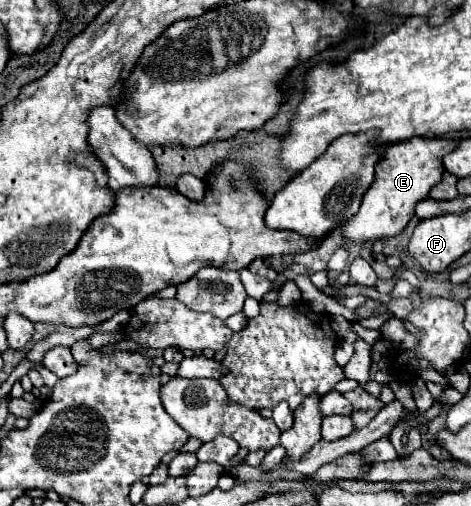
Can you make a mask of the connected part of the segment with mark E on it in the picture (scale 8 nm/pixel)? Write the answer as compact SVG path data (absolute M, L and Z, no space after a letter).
M413 137L403 143L387 145L375 165L375 179L365 191L357 215L341 225L345 241L373 241L381 237L401 235L409 219L415 215L415 205L427 199L433 185L443 177L443 155L451 153L455 143L441 137Z

